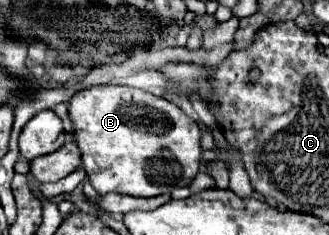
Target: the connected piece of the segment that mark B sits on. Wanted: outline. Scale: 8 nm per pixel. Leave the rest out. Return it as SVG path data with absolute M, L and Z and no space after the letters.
M97 85L75 93L69 101L73 137L81 149L81 165L99 195L121 193L131 197L157 197L175 187L187 187L199 171L201 129L181 107L165 97L123 85Z

